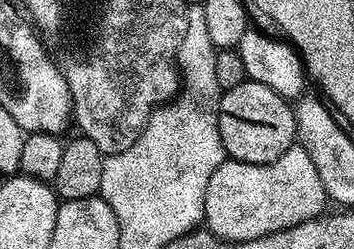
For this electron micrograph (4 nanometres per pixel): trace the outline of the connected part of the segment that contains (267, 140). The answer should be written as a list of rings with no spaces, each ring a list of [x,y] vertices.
[[[246,79],[241,86],[226,89],[217,101],[217,111],[223,151],[230,159],[246,164],[277,162],[296,143],[294,107],[261,82]]]

